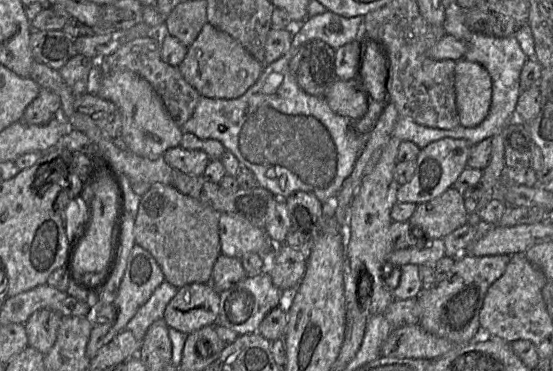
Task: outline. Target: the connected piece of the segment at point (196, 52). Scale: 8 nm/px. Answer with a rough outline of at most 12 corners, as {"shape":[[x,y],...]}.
{"shape":[[207,22],[177,67],[201,96],[234,99],[264,65]]}

